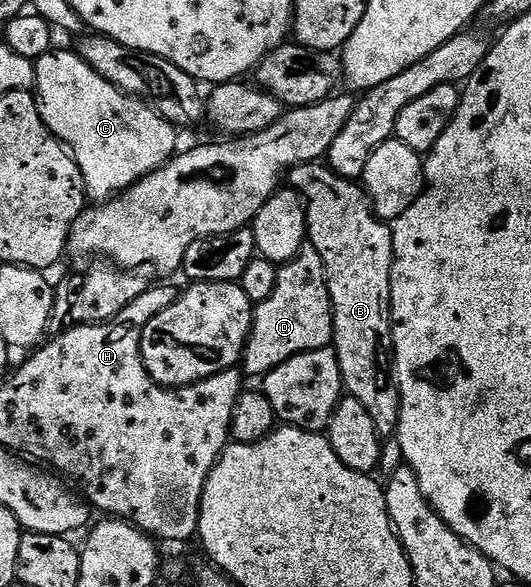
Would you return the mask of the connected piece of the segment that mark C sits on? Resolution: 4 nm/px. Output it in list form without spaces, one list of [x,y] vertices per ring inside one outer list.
[[[51,48],[35,62],[37,111],[43,124],[71,151],[82,172],[86,195],[97,204],[108,202],[178,153],[179,130],[141,98],[132,98],[103,80],[80,54],[57,49]]]

